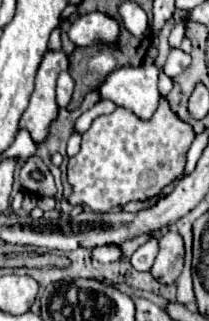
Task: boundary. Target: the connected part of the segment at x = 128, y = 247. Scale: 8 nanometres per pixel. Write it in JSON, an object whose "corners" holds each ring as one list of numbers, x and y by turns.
{"corners":[[141,235,141,237,137,237,137,239,133,239,133,241,125,241,123,245,121,245,121,251,123,251,123,255,129,259,131,257,131,253,139,247,139,245,143,245,147,239,149,239,151,235]]}

